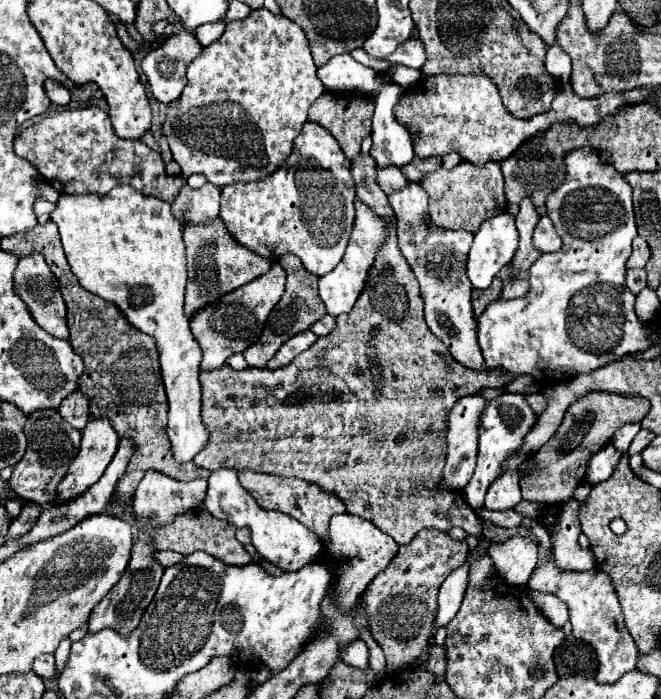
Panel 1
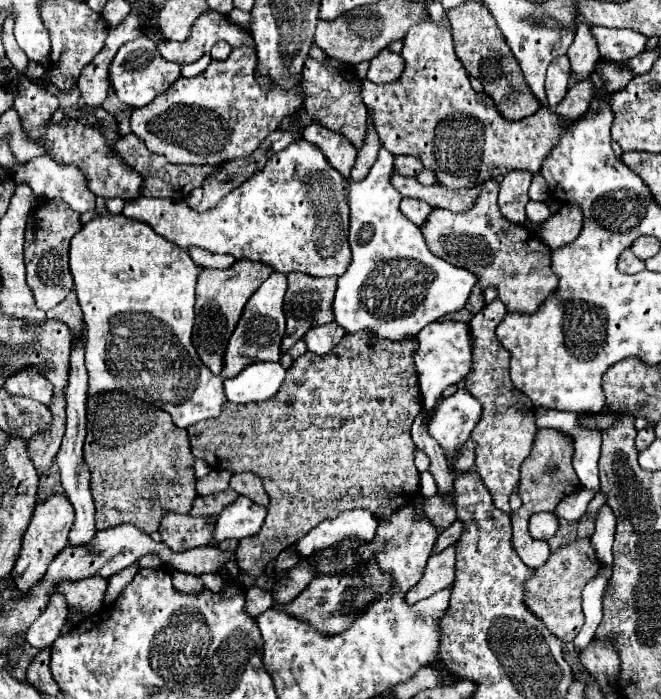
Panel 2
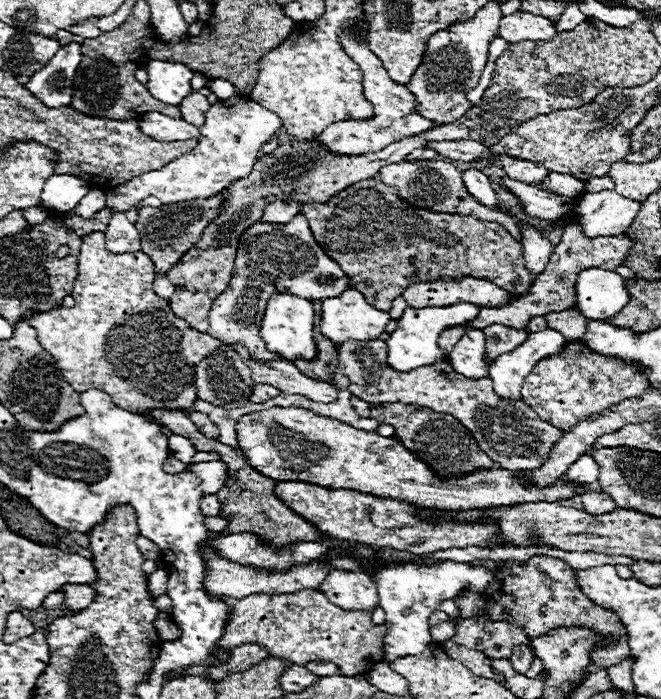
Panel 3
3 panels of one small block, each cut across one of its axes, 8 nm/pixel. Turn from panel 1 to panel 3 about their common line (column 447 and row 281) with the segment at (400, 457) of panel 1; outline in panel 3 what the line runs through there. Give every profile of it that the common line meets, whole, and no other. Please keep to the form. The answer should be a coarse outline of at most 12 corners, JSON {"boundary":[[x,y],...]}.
{"boundary":[[378,178],[304,204],[348,286],[388,312],[412,282],[524,294],[498,222],[430,212]]}

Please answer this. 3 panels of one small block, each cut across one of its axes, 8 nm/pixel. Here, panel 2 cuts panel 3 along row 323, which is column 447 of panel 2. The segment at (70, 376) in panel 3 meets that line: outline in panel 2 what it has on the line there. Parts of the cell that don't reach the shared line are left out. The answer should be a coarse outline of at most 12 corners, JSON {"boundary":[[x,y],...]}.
{"boundary":[[408,30],[362,80],[380,144],[448,188],[538,174],[566,120],[500,116],[450,30]]}

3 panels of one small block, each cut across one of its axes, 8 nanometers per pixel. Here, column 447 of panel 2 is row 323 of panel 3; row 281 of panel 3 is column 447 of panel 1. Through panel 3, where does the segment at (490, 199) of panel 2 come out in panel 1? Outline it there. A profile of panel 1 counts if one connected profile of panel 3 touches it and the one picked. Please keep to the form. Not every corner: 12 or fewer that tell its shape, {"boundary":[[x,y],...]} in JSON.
{"boundary":[[418,182],[388,196],[428,328],[486,372],[466,262],[472,234],[428,220]]}

